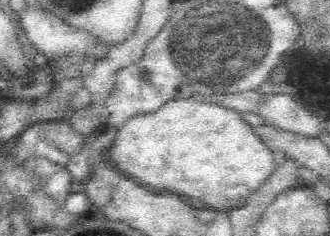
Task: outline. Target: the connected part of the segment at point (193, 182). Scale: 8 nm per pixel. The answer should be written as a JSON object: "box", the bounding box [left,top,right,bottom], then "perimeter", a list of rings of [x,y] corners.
{"box":[109,99,279,215],"perimeter":[[[177,99],[165,103],[159,111],[131,117],[117,131],[113,145],[109,147],[111,159],[115,165],[129,175],[129,179],[141,181],[143,187],[151,185],[153,189],[165,189],[179,195],[189,195],[205,201],[203,205],[217,213],[231,215],[233,209],[243,207],[243,203],[271,177],[273,169],[279,163],[279,157],[273,149],[269,149],[259,137],[257,131],[243,121],[243,115],[213,103],[203,103],[195,99]]]}

